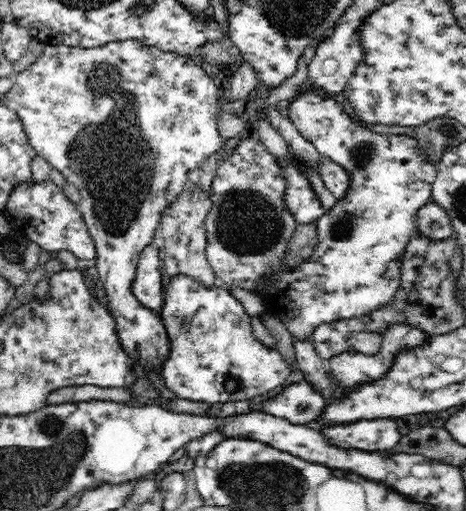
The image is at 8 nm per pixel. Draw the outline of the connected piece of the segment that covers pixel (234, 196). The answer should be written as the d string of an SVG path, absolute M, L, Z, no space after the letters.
M254 134L241 135L234 144L232 153L217 167L210 186L212 205L204 224L207 233L206 257L224 285L255 293L262 289L273 293L276 288L272 288L271 283L267 283L267 279L263 279L263 276L277 274L283 270L287 242L297 228L295 217L291 215L291 211L287 211L287 207L283 206L281 197L287 181L281 175L277 157L271 154Z

